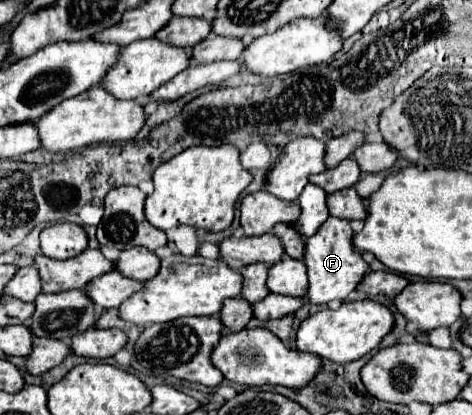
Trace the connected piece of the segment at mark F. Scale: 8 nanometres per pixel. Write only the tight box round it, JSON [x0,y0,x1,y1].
[304,216,370,304]

